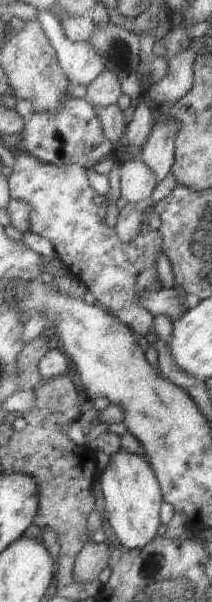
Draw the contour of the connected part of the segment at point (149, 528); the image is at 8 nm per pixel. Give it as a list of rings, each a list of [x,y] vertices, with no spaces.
[[[119,449],[110,456],[110,462],[100,478],[100,490],[104,493],[105,517],[114,533],[126,549],[147,546],[158,534],[161,526],[160,506],[163,504],[161,489],[154,477],[151,465],[142,455]]]

